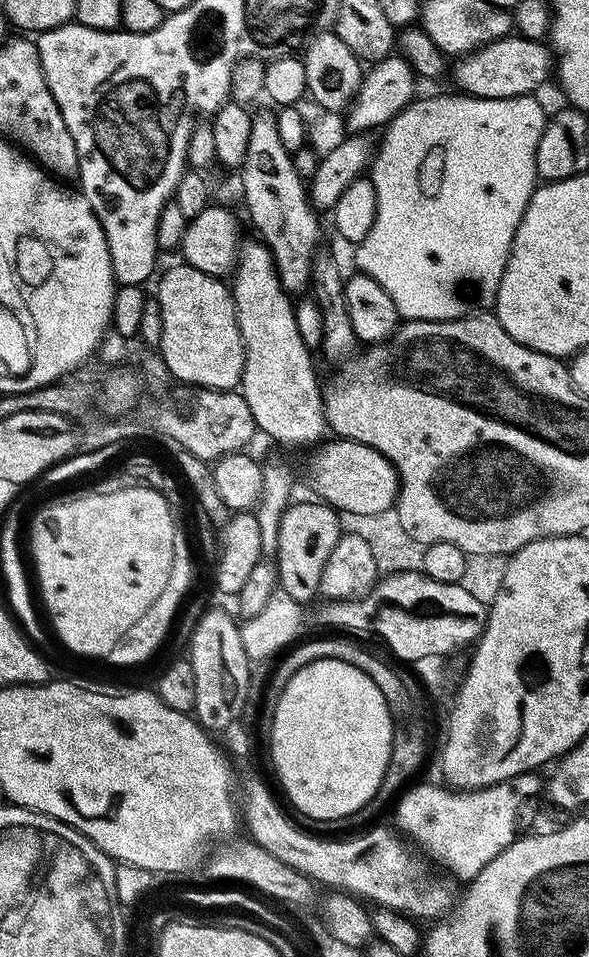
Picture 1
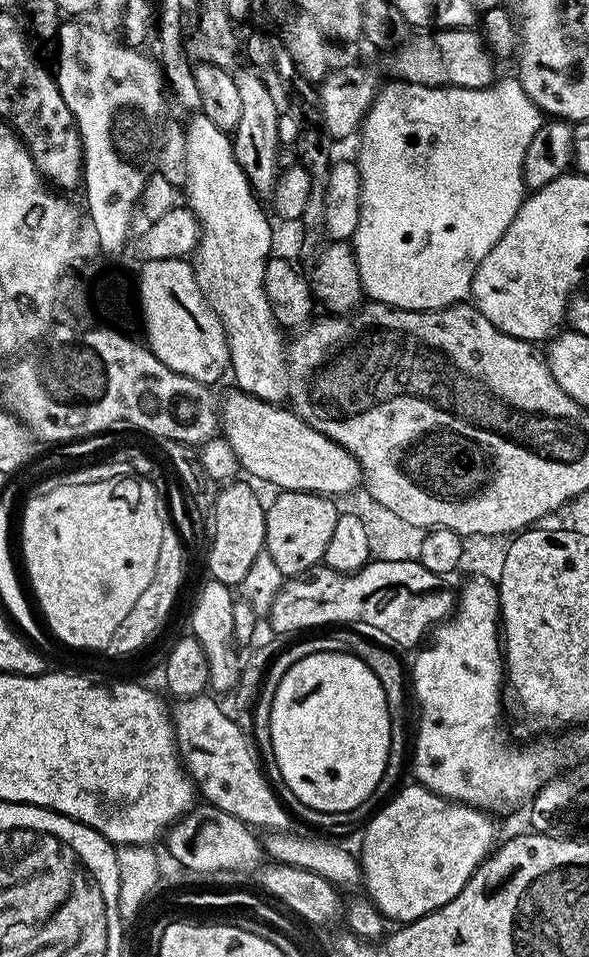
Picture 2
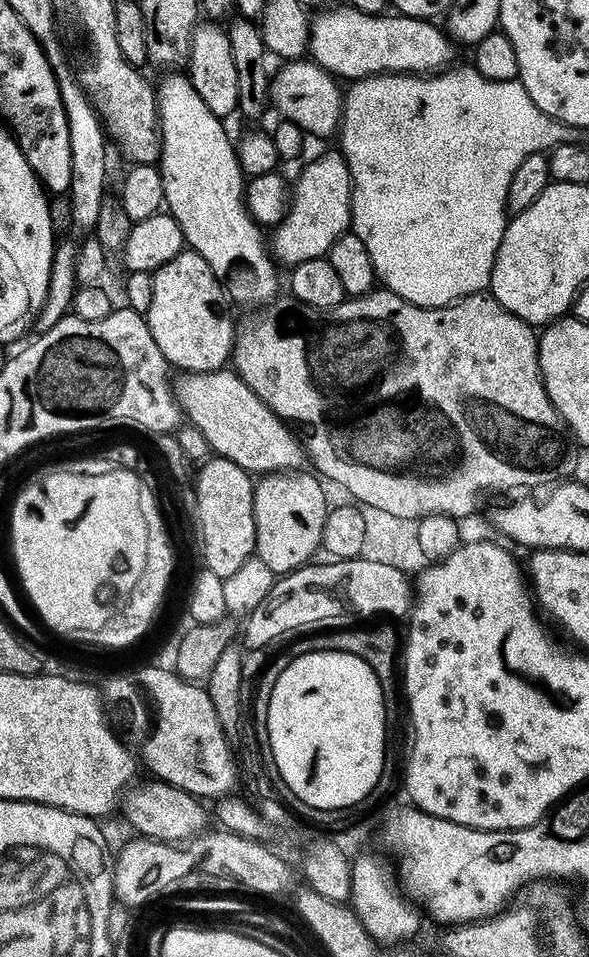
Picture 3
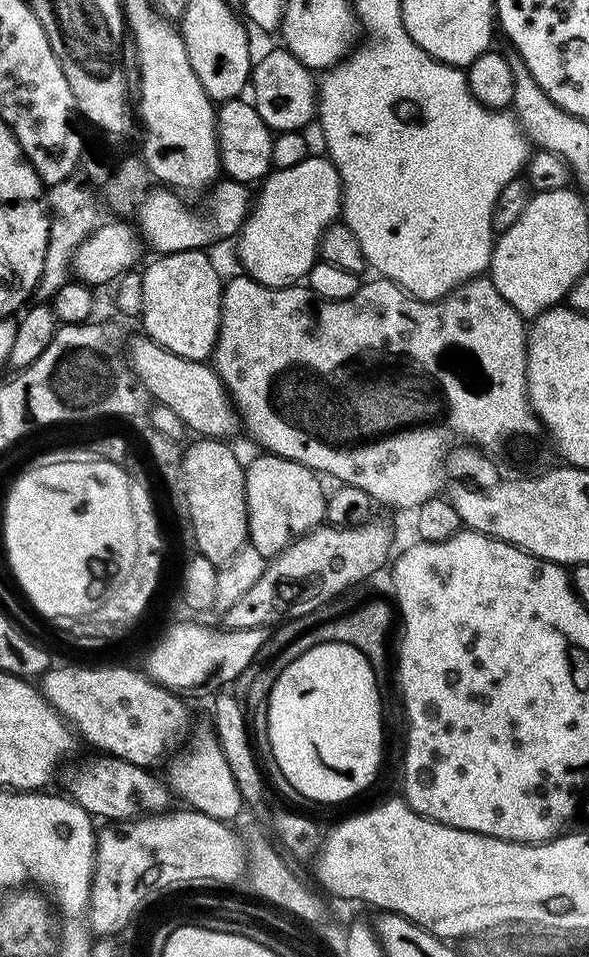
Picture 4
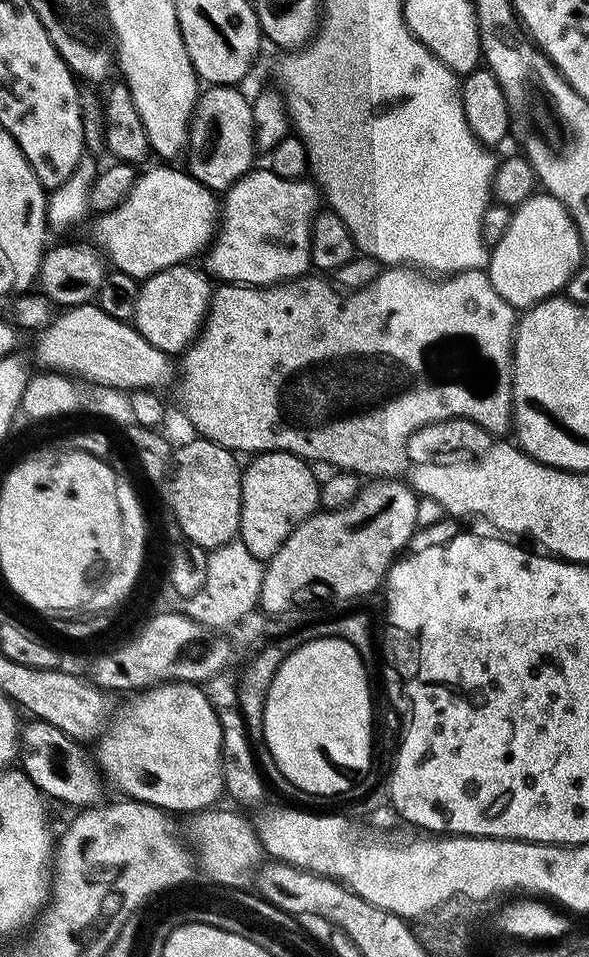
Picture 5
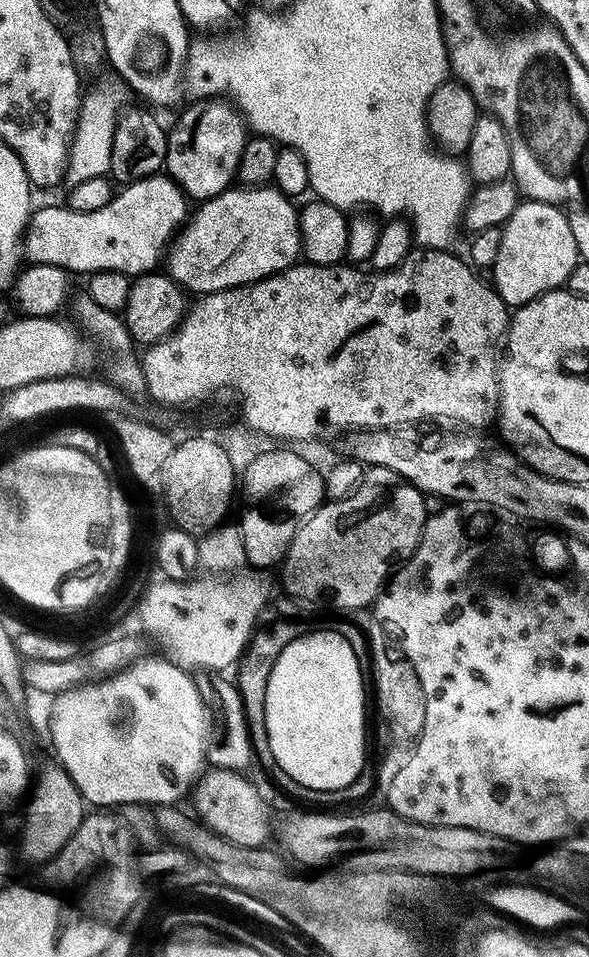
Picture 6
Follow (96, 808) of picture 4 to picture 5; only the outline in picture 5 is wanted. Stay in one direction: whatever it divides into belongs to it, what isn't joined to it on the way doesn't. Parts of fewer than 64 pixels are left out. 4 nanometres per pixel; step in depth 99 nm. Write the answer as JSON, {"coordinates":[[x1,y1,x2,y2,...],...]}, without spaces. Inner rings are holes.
{"coordinates":[[35,718,27,722,21,727,18,758,22,762,21,771,30,778,41,795,70,804,73,808,98,804,103,799,104,782,95,763,84,756,83,747,56,726]]}

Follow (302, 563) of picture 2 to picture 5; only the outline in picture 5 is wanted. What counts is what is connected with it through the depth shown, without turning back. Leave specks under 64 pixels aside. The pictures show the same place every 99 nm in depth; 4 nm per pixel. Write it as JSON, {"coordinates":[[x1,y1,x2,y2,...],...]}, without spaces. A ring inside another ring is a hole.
{"coordinates":[[261,452,253,455,240,478,240,531,238,539,261,562,271,560,294,529,317,511,320,503,320,485,317,484,309,461,289,452]]}

